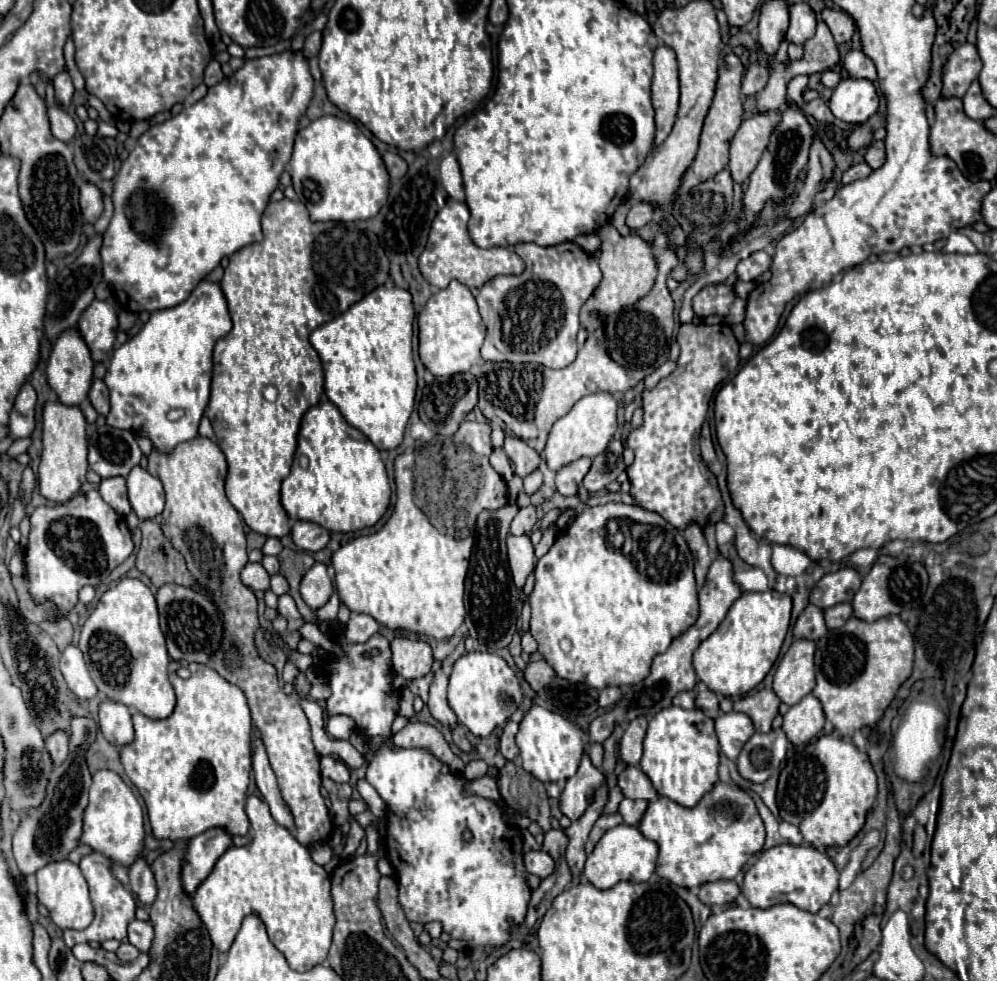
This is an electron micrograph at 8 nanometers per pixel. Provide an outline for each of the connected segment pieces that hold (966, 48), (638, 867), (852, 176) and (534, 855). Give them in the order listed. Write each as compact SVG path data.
M961 44L953 54L949 56L949 62L945 62L943 70L943 98L963 98L969 84L977 80L981 72L981 58L977 54L977 48L973 44Z
M619 824L603 834L603 838L597 842L595 850L589 854L585 862L583 876L597 886L599 890L609 890L609 886L615 886L617 882L647 882L651 874L655 872L657 862L657 844L653 840L647 840L639 828Z
M855 164L851 166L847 172L843 172L843 178L841 178L841 184L851 184L855 180L861 180L861 178L867 178L873 170L869 168L869 164Z
M531 850L525 854L525 870L529 874L539 876L541 880L547 878L549 874L553 874L553 858L541 850Z

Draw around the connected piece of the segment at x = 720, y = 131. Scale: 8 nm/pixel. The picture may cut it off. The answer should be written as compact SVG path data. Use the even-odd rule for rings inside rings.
M729 52L725 56L723 66L719 68L719 80L717 80L717 90L715 90L715 98L713 104L709 108L709 114L705 118L705 126L701 132L701 144L699 144L699 152L691 164L691 168L687 170L681 188L683 192L689 192L693 186L697 186L699 182L705 182L709 178L713 178L715 174L719 174L727 164L729 164L729 144L731 138L735 134L735 130L741 124L741 116L743 116L743 102L741 102L741 76L743 76L743 64L741 60Z

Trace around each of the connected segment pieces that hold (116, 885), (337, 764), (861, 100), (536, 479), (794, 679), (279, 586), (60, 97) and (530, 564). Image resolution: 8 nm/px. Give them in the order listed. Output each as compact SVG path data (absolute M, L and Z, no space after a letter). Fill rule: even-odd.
M95 850L81 858L81 872L89 884L91 902L95 908L95 920L85 930L65 930L63 932L63 940L69 948L73 948L79 942L103 942L109 938L117 938L117 940L127 938L127 926L131 920L135 920L137 906L135 906L133 894L113 876L111 866L113 866L113 862L109 858L105 858L103 854L97 854Z
M333 756L321 758L321 774L335 780L335 782L349 782L349 778L351 778L347 764L341 760L335 760Z
M843 78L833 90L829 108L843 122L867 122L879 108L879 96L873 82Z
M535 470L533 474L529 474L529 476L523 480L523 490L525 490L527 494L533 494L533 492L539 490L541 482L543 482L543 474L541 474L541 470Z
M795 640L787 654L781 658L775 676L773 692L787 706L795 706L805 694L815 686L815 668L813 668L815 644L809 640Z
M276 574L271 577L270 590L273 591L277 596L283 595L288 591L289 585L285 578L281 574Z
M61 72L53 78L53 86L55 86L55 98L59 102L61 108L67 108L71 104L71 98L73 98L73 82L71 82L71 76L67 72Z
M507 536L507 550L509 550L509 568L513 574L513 582L517 590L525 586L527 576L535 568L535 554L529 536Z

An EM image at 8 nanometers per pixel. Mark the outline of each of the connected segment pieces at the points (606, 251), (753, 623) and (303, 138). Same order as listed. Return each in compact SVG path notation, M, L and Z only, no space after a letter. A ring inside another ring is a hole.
M611 222L601 226L595 234L601 238L599 266L601 266L601 272L603 272L603 280L597 286L597 290L593 292L593 296L581 308L581 326L587 332L595 330L601 316L613 314L613 312L621 310L623 306L631 306L631 304L639 302L641 298L645 298L651 292L655 276L657 276L655 256L651 254L647 242L643 242L639 236L631 234L631 236L623 238Z
M775 590L743 592L729 608L719 628L699 644L693 654L693 668L709 690L723 696L751 692L773 668L791 622L791 598Z
M323 116L313 120L307 128L299 130L295 136L293 154L289 160L291 166L291 180L297 192L297 198L311 214L311 220L325 222L325 220L339 220L339 222L355 222L367 220L379 214L379 210L387 202L389 192L389 174L385 164L371 144L371 140L357 128L357 124L341 120L337 116Z

